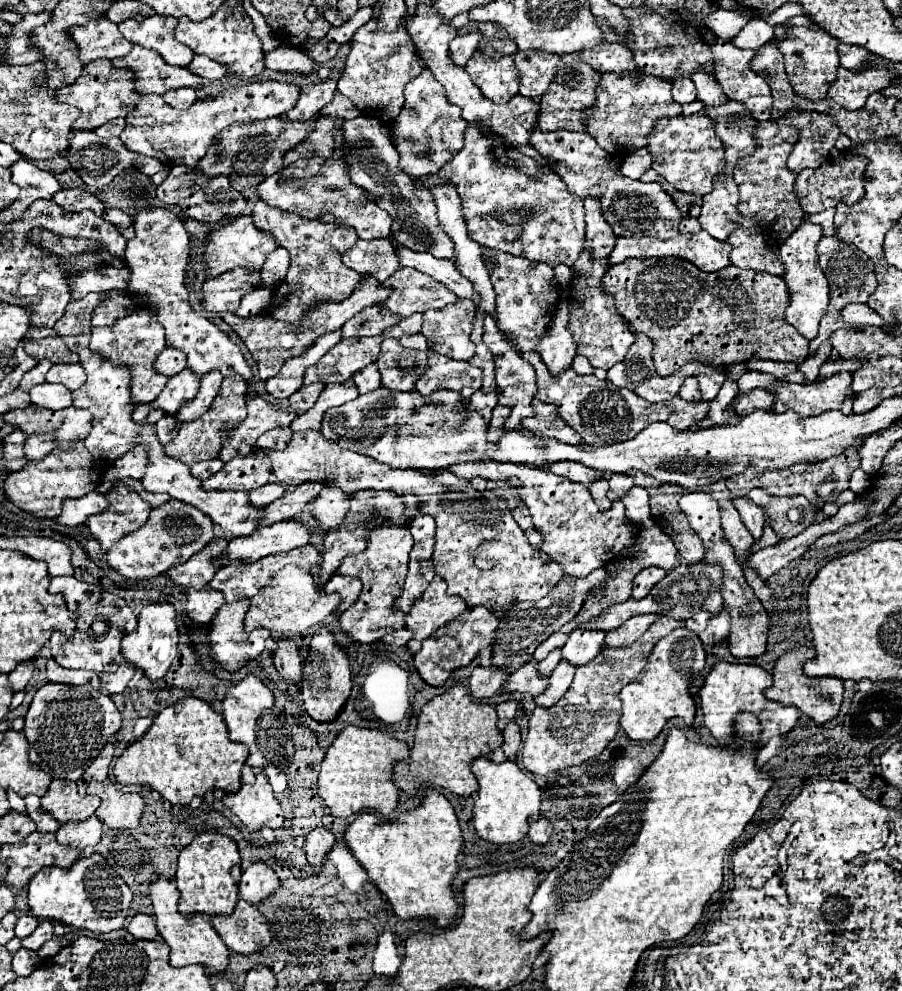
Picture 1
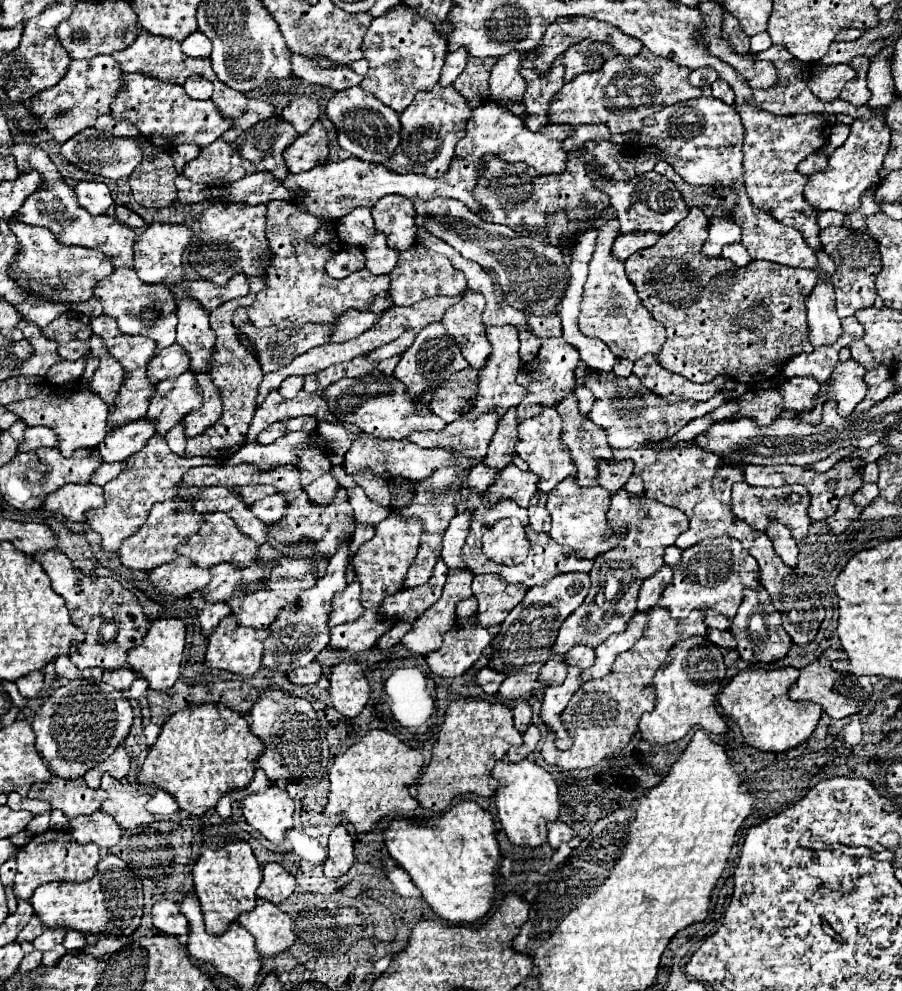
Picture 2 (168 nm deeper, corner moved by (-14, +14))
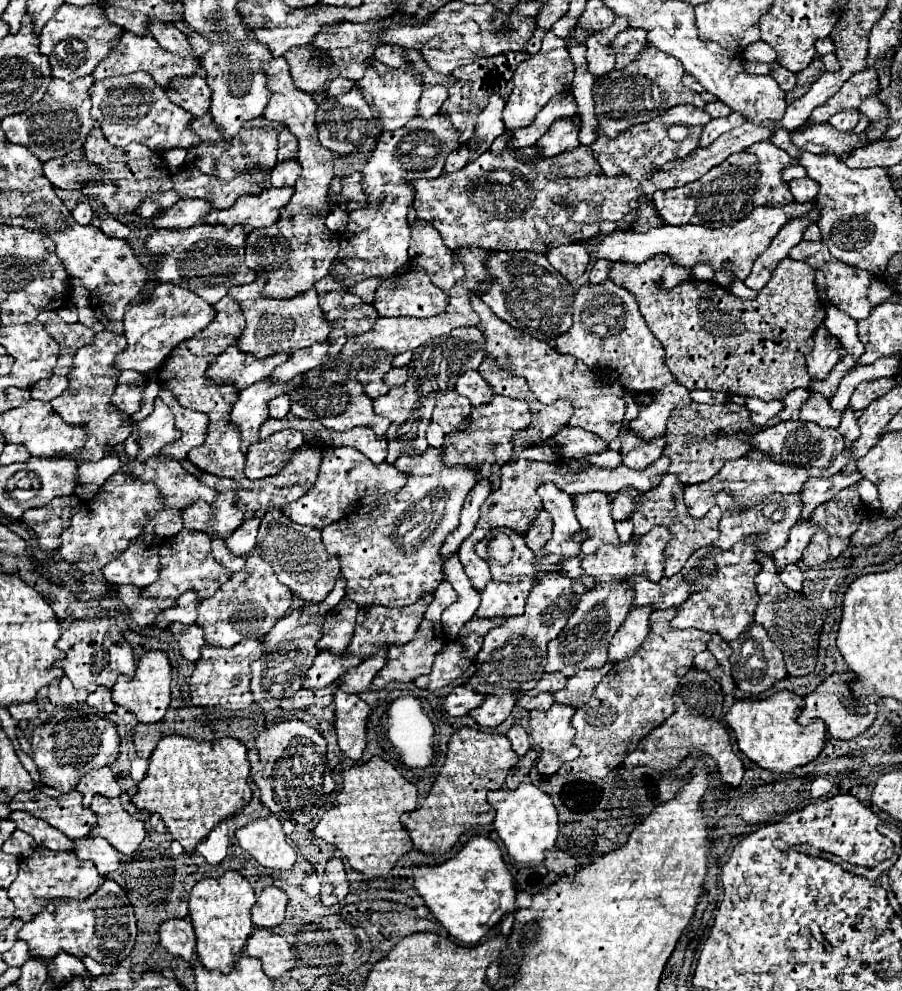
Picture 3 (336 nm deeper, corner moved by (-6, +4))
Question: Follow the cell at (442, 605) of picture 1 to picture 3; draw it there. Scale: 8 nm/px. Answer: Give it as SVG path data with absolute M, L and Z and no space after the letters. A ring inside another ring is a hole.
M442 582L436 592L434 592L434 602L428 606L426 614L424 614L424 620L422 624L418 626L416 630L416 636L414 640L410 640L408 644L402 644L402 646L390 646L388 648L388 664L378 672L378 676L382 680L374 680L372 682L372 690L378 690L378 688L384 688L388 682L392 680L398 680L398 682L412 682L414 678L422 676L422 674L430 674L432 670L432 662L434 662L434 654L440 652L440 648L446 644L446 636L442 632L442 624L440 624L440 614L458 600L458 594L456 590L450 586L450 582Z

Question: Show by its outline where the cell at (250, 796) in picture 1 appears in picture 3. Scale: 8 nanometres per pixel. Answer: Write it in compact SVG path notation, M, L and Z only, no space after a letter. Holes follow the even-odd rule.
M272 814L238 828L236 838L238 844L266 868L290 870L296 862L296 852L286 842L280 820Z

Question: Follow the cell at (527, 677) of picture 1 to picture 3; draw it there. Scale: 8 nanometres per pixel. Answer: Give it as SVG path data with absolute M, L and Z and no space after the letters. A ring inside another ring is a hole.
M504 694L504 696L486 696L484 706L476 708L470 712L470 716L480 724L480 726L498 726L506 720L506 716L510 714L512 706L516 704L518 696L512 694Z

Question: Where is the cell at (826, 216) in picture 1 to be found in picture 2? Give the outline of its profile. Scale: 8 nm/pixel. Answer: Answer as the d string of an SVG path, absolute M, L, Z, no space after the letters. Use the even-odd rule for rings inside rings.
M822 212L818 216L818 226L820 228L828 228L828 226L840 226L844 220L844 214L840 212Z

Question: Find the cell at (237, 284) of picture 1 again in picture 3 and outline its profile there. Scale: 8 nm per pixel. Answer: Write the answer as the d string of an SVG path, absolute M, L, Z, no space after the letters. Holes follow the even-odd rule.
M160 284L152 290L146 302L132 304L124 314L124 334L128 338L126 350L116 358L116 368L136 370L148 374L152 368L164 364L164 358L184 340L192 338L212 322L216 316L214 306L204 302L198 294L174 284Z

